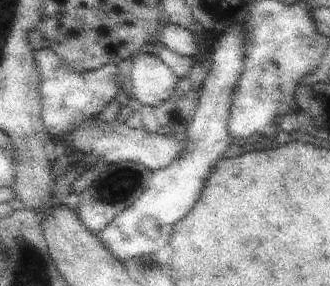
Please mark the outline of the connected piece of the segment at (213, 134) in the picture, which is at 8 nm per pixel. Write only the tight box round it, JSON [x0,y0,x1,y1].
[98,21,246,270]

